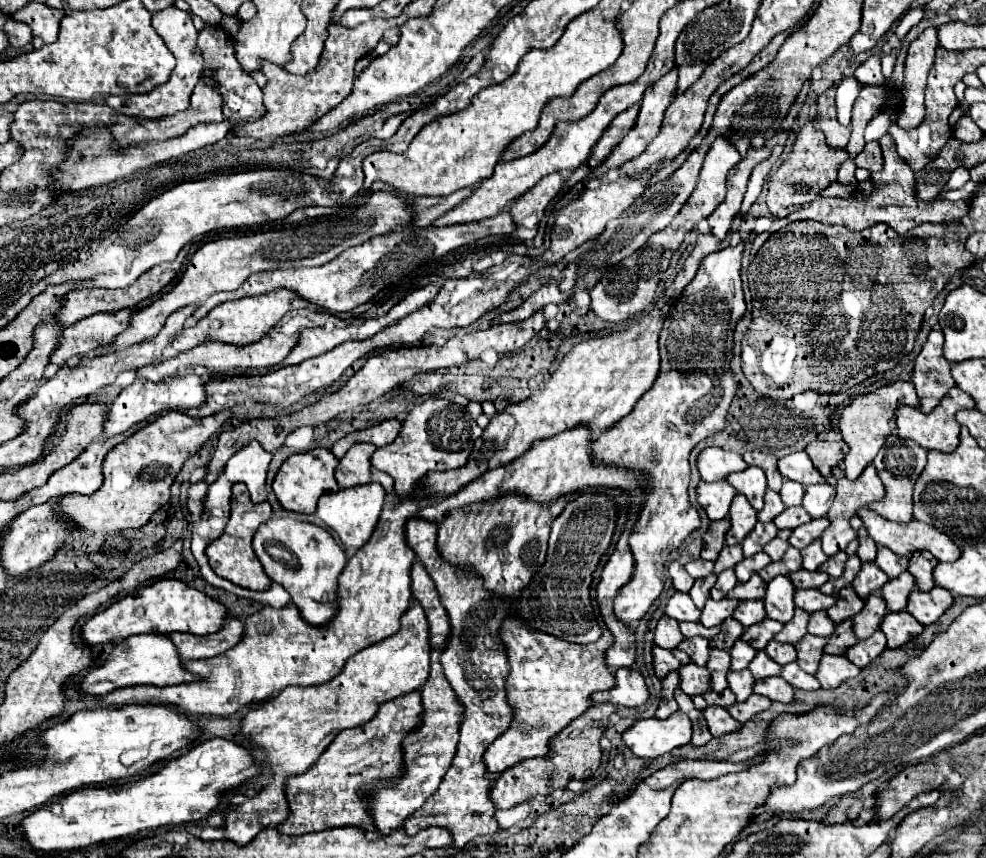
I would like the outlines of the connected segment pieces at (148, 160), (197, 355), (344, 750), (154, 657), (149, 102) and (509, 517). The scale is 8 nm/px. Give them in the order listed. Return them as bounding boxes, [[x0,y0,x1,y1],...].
[[52,121,230,193],[138,311,336,381],[278,691,422,835],[80,637,200,695],[106,7,202,119],[438,493,574,597]]

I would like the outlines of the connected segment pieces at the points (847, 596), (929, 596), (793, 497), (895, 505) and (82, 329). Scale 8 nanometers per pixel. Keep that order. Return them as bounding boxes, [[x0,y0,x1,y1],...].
[[828,587,864,623],[906,587,954,625],[780,481,804,507],[868,435,928,523],[50,309,134,367]]

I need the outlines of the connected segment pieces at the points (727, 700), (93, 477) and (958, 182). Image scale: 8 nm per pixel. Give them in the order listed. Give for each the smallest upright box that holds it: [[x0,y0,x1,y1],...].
[[704,689,736,707],[58,427,134,497],[948,167,970,189]]

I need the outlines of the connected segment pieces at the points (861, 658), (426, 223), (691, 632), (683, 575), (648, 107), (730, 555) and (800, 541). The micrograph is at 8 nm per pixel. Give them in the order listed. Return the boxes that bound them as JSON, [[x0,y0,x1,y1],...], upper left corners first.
[[846,631,886,669],[408,189,472,227],[680,623,720,639],[668,561,694,593],[594,67,678,179],[714,545,744,575],[790,517,830,549]]

